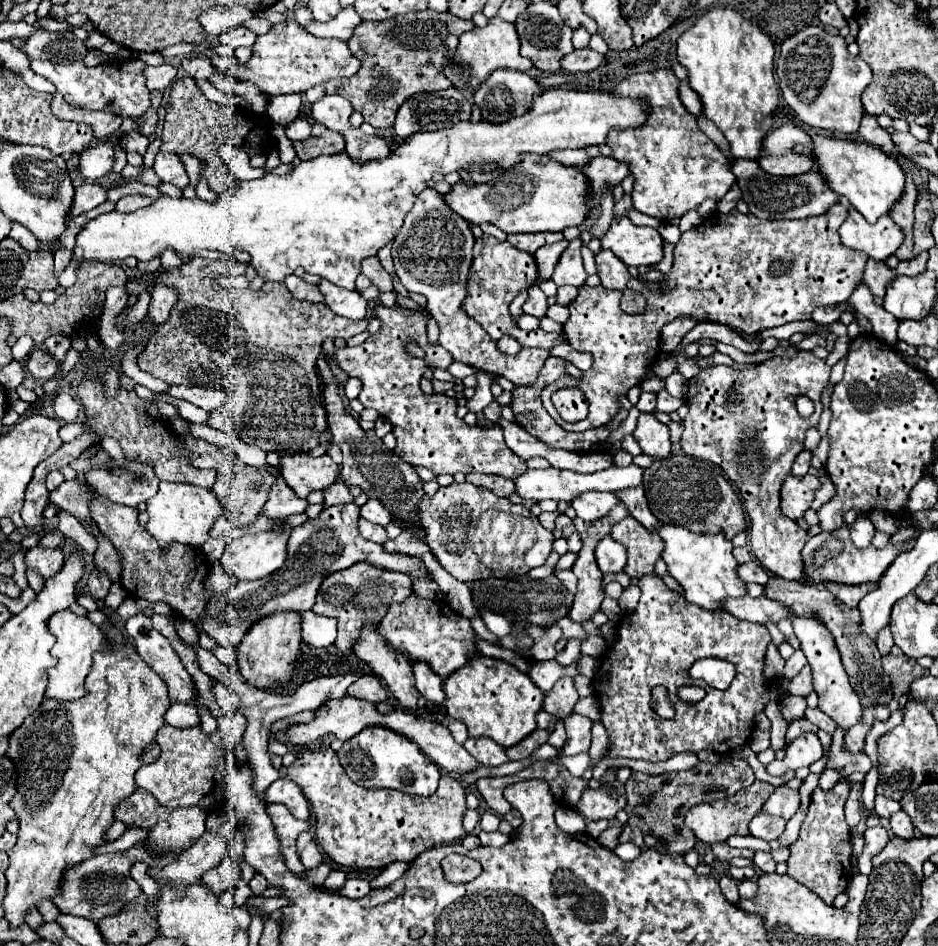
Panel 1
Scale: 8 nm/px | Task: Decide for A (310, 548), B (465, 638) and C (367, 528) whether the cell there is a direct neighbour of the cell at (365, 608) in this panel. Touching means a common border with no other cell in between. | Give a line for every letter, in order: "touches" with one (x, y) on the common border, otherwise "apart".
A: touches (352, 565)
B: touches (391, 605)
C: apart

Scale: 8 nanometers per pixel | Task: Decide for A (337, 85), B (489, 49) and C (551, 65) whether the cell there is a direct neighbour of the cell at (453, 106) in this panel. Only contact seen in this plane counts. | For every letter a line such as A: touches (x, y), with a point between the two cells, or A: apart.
A: touches (413, 95)
B: touches (460, 89)
C: apart

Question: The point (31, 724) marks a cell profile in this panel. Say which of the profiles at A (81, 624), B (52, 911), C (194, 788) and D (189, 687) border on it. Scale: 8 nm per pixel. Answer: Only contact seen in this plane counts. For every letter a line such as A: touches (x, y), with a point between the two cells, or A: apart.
A: touches (85, 680)
B: touches (42, 900)
C: touches (134, 776)
D: touches (152, 669)

